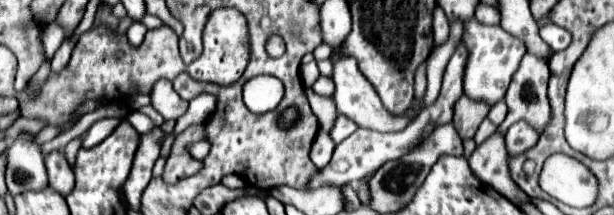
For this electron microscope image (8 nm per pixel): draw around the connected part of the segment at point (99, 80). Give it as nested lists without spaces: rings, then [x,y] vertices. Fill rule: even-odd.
[[[94,26],[80,36],[68,66],[60,74],[48,76],[34,102],[28,100],[28,88],[18,94],[18,100],[22,104],[22,116],[40,118],[48,126],[64,128],[74,120],[76,110],[86,100],[106,100],[106,102],[126,104],[128,96],[134,90],[150,94],[160,78],[172,82],[182,70],[184,62],[178,54],[178,36],[168,26],[162,26],[158,30],[148,30],[144,42],[136,48],[126,40],[126,34],[120,34],[116,28]]]

